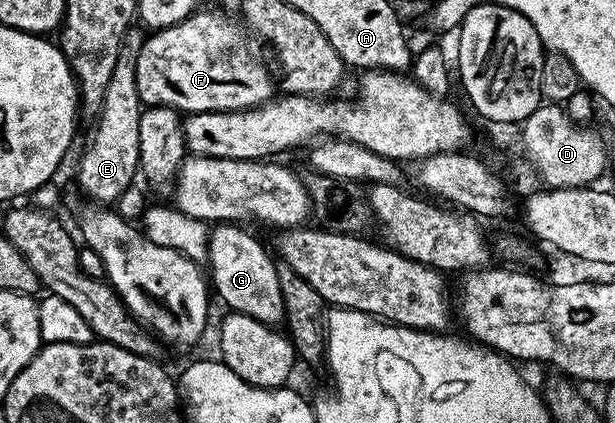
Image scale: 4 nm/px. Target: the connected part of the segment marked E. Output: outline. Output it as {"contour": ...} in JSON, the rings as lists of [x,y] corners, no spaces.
{"contour":[[[133,23],[124,31],[108,89],[96,118],[94,135],[80,159],[78,183],[93,202],[110,205],[130,185],[139,172],[139,123],[144,104],[136,89],[136,63],[148,38],[141,24]]]}

